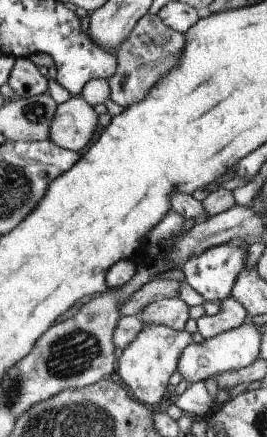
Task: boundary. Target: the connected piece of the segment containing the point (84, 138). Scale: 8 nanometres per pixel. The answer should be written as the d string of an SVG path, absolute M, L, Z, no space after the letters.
M71 96L68 101L57 105L50 124L48 141L61 149L81 151L93 137L98 115L81 97Z

